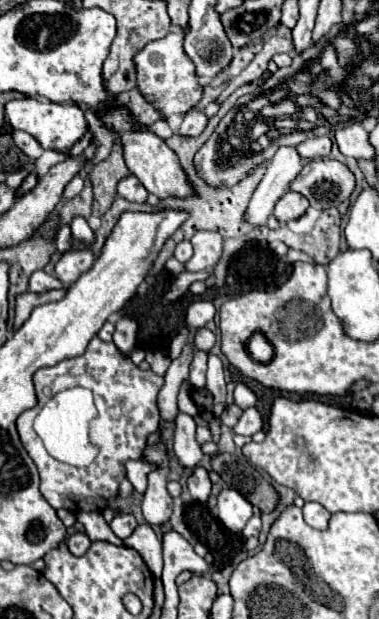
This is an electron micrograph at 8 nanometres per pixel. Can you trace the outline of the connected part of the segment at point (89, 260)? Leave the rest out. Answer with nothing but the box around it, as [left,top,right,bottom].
[55,248,95,284]

